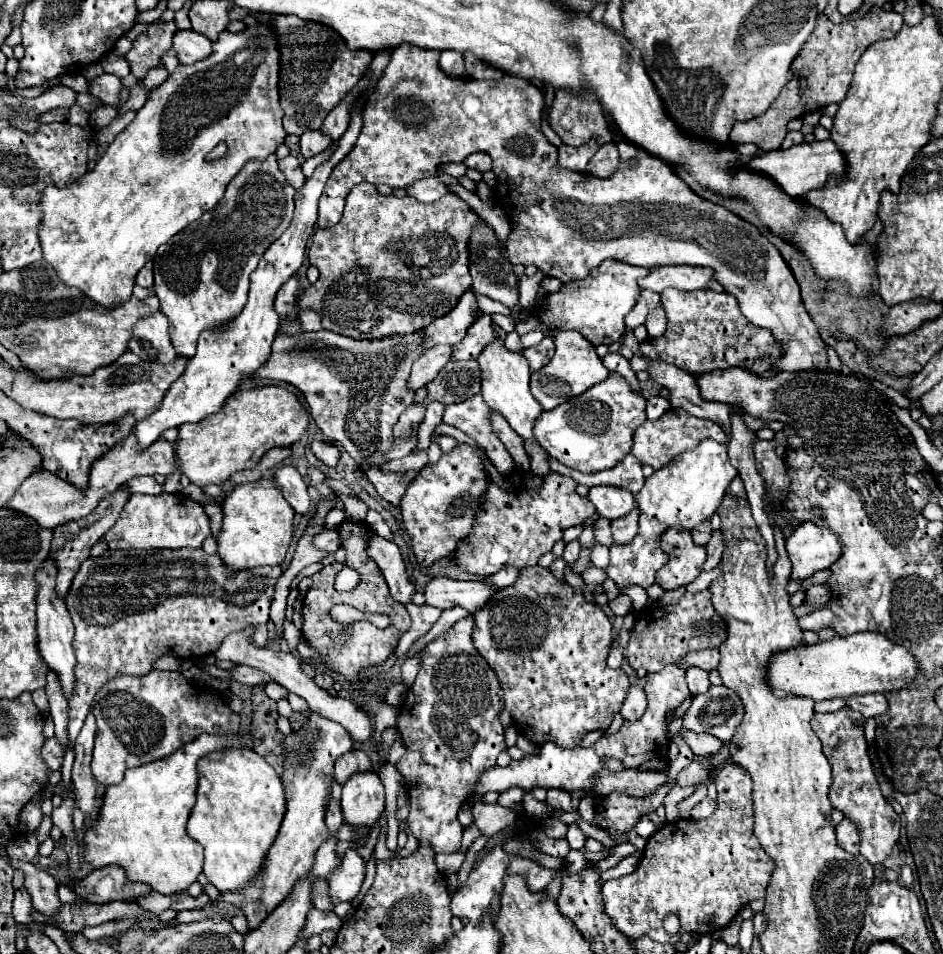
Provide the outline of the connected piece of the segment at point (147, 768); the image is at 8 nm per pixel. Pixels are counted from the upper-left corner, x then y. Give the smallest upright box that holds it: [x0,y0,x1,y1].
[85,733,247,895]

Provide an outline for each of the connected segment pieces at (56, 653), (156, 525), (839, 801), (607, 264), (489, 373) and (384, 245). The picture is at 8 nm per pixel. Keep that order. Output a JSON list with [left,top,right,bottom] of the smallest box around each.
[[37,559,77,699],[105,493,211,549],[811,707,901,865],[515,261,649,345],[477,339,543,439],[297,183,481,339]]

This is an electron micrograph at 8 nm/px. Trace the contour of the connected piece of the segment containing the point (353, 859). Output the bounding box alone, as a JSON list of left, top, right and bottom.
[327,849,365,905]

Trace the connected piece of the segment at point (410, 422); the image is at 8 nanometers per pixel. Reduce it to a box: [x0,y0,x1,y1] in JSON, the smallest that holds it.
[387,403,425,459]

